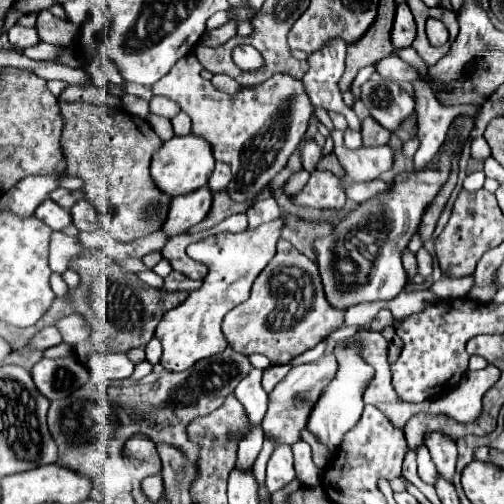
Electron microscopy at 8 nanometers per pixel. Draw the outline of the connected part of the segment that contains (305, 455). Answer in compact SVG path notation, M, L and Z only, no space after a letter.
M302 439L292 445L294 456L294 469L299 481L303 481L303 485L307 487L317 487L321 485L321 469L317 469L313 465L311 459L311 447Z

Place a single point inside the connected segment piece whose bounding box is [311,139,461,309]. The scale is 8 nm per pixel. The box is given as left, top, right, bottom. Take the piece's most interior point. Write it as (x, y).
(360, 260)

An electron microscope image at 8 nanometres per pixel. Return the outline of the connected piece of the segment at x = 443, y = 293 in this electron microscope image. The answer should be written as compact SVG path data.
M443 277L439 281L433 281L429 285L429 291L439 299L453 299L453 297L465 297L465 293L471 287L473 287L473 277L461 277L457 281Z

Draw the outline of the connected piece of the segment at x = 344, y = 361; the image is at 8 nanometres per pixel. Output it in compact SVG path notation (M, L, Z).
M353 343L347 345L345 349L335 349L335 357L337 357L337 373L333 377L333 381L323 389L321 397L317 399L317 403L313 405L309 419L307 419L307 429L319 437L321 443L325 443L331 451L331 455L337 451L337 445L341 445L341 437L357 425L361 413L363 413L363 391L367 389L369 381L373 379L373 367L359 355L361 351L361 343Z

